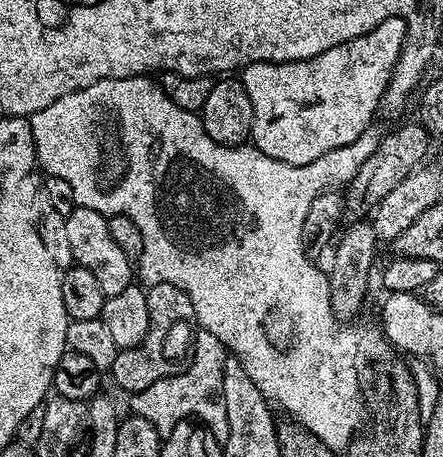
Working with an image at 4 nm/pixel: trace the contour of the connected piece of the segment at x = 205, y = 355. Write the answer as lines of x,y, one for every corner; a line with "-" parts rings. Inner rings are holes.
198,329
191,357
184,369
170,378
155,380
151,388
143,388
138,394
132,395
128,399
129,406
133,409
130,411
136,417
151,423
163,436
168,436
177,422
192,418
200,420
214,434
217,426
209,425
213,423
213,418
217,418
217,410
221,410
221,418
227,418
227,408
223,404
223,364
226,357
227,348
221,341
211,336
211,332

